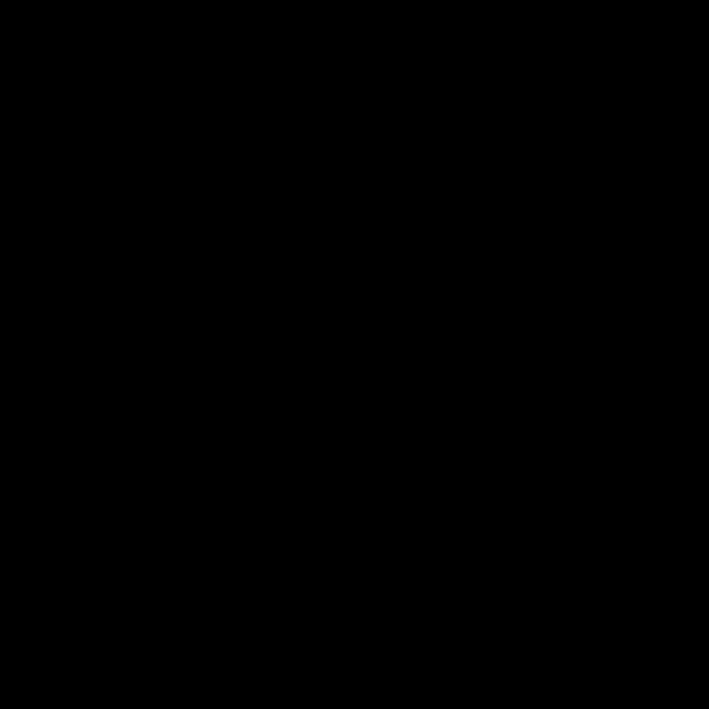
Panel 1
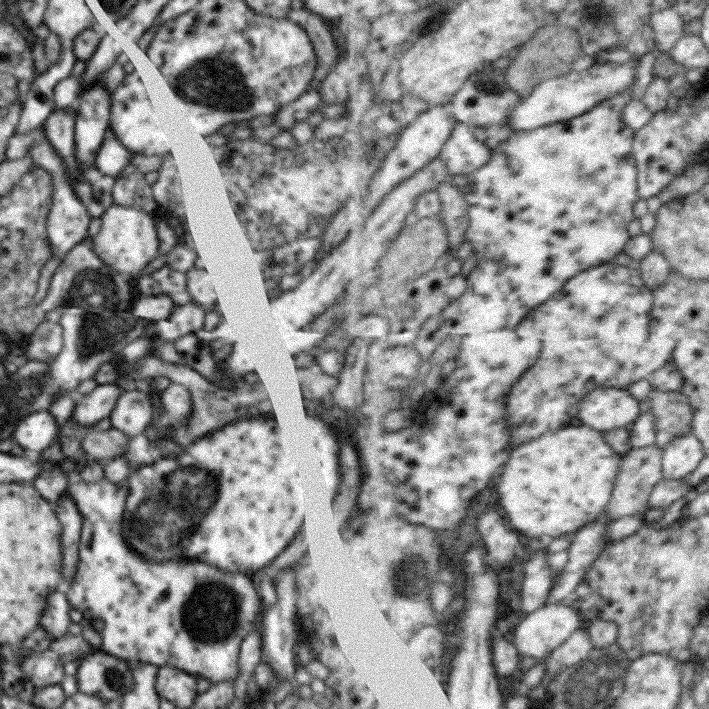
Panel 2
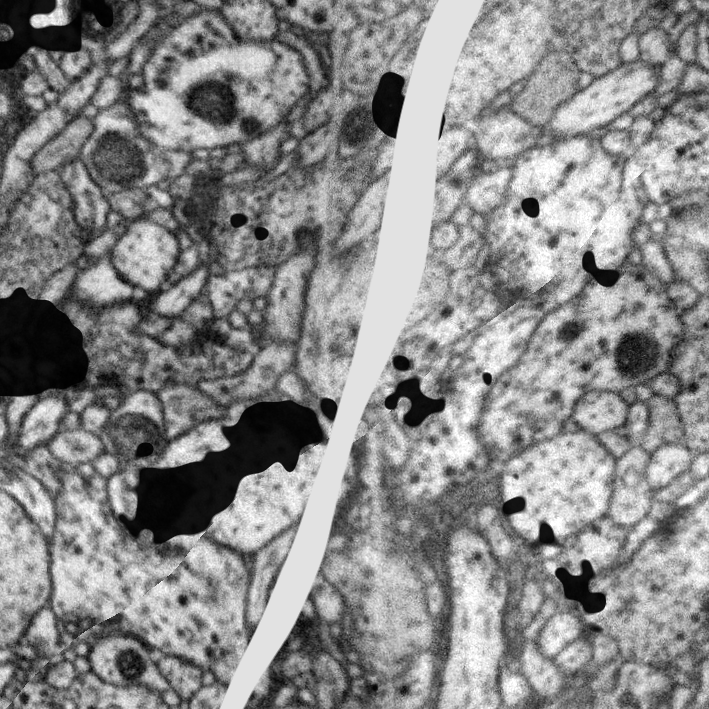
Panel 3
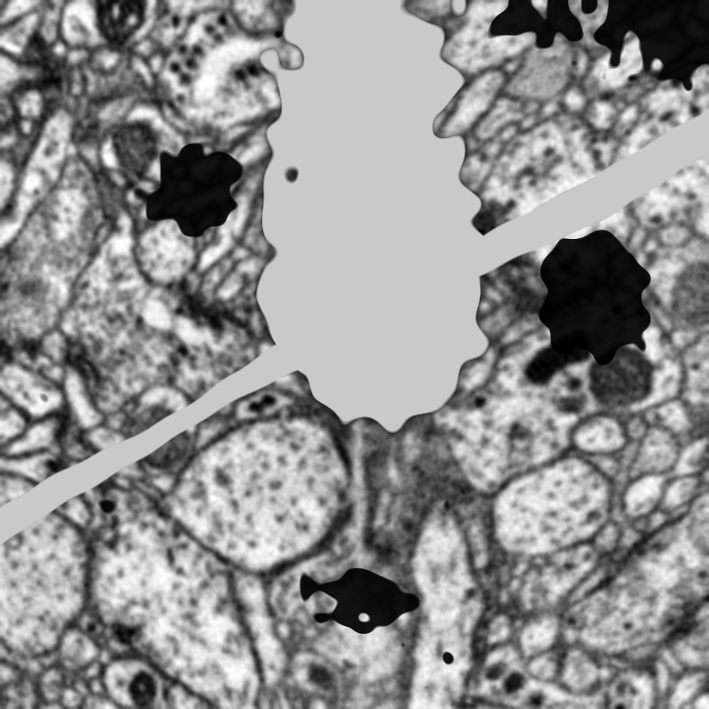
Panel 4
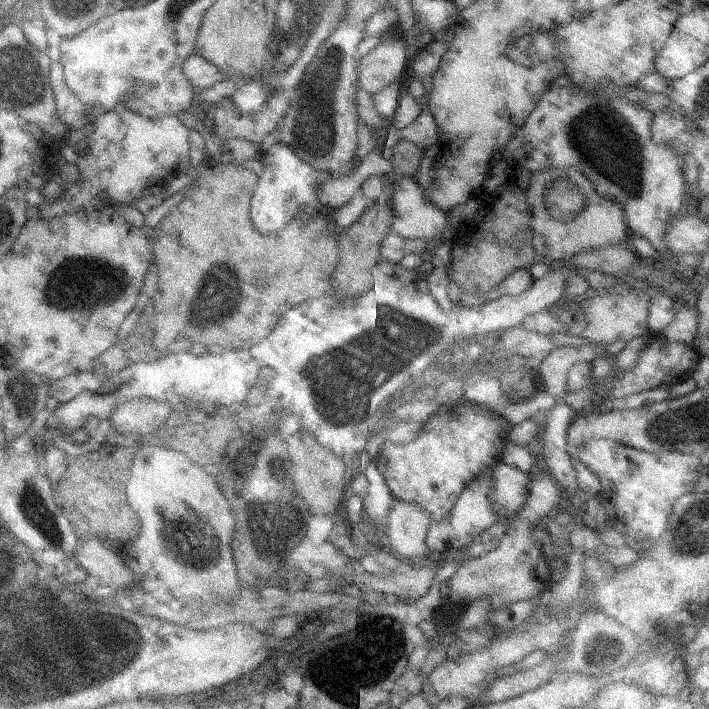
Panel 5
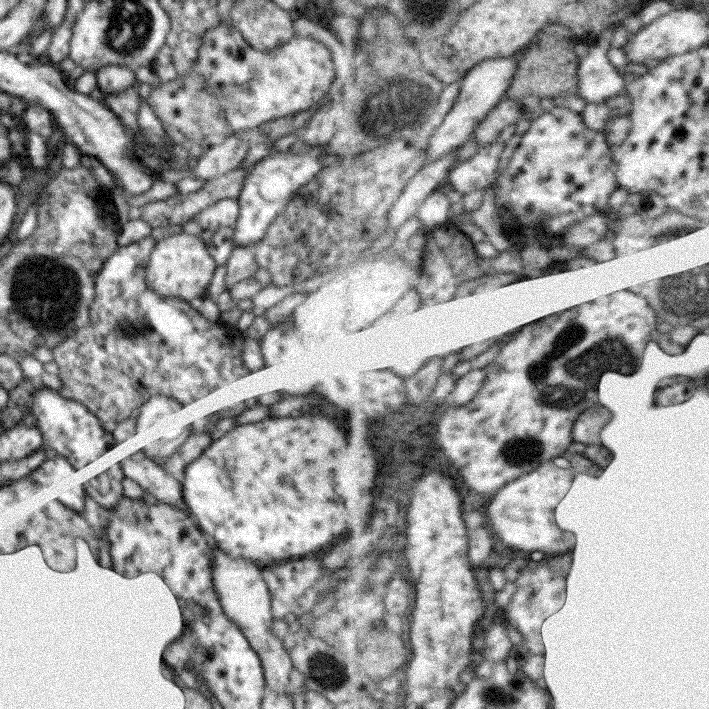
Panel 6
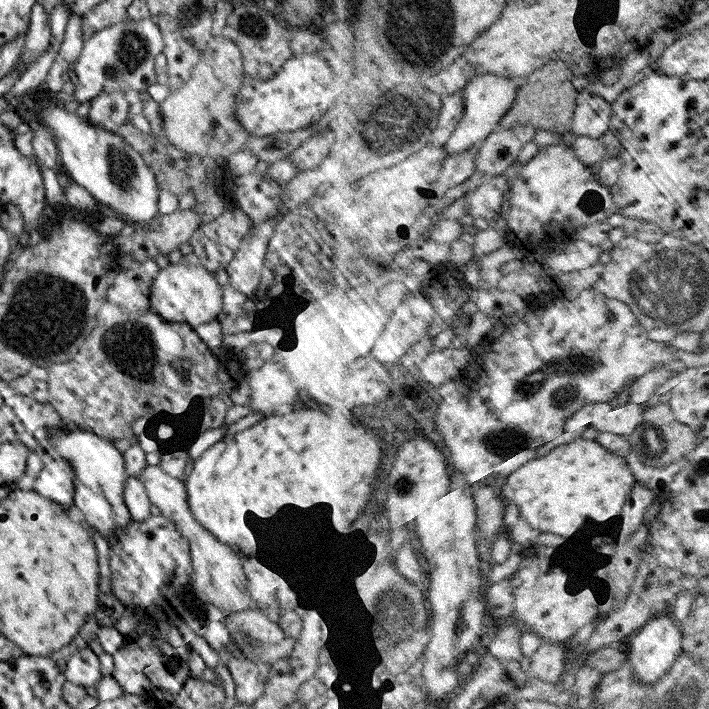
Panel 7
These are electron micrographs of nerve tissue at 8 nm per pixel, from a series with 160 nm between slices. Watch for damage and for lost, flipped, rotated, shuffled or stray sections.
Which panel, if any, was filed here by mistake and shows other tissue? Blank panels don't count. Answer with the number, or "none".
5

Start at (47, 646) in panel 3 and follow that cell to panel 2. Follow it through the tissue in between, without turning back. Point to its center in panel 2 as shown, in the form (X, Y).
(56, 621)

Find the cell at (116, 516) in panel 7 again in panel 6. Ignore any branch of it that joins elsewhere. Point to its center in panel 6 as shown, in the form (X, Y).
(70, 430)

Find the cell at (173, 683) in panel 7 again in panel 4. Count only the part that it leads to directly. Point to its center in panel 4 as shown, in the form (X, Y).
(132, 681)

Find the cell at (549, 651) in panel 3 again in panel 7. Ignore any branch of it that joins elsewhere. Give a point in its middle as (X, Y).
(558, 594)

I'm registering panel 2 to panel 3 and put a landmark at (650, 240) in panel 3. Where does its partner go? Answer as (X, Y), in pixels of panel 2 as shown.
(634, 236)

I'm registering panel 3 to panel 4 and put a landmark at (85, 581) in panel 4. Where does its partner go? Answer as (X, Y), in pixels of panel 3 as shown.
(62, 575)

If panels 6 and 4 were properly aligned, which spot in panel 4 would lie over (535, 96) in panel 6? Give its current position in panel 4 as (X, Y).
(536, 103)

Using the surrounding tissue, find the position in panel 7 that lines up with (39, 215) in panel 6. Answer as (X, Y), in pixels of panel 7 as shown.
(32, 233)

